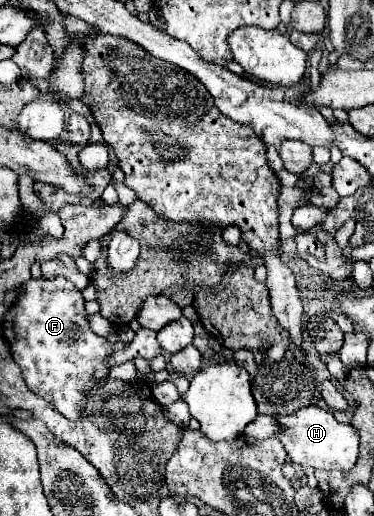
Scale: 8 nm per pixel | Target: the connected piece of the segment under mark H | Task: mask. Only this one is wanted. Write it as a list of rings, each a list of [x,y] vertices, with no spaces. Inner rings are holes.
[[[310,405],[300,409],[298,413],[286,415],[286,417],[276,417],[278,423],[282,425],[282,433],[278,433],[276,437],[284,443],[286,453],[290,457],[292,463],[300,463],[300,465],[308,465],[314,469],[324,469],[324,471],[350,471],[358,459],[358,431],[350,425],[350,423],[338,423],[336,417],[318,407],[318,405]]]

